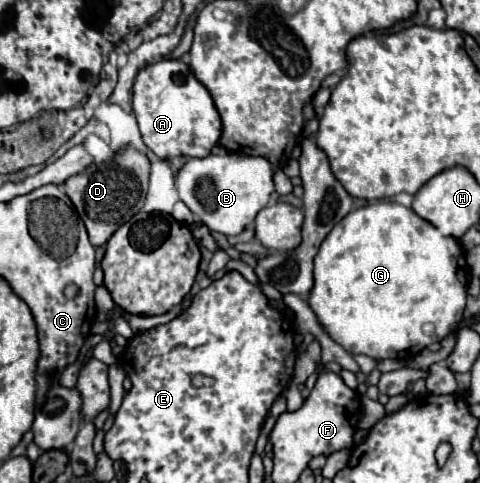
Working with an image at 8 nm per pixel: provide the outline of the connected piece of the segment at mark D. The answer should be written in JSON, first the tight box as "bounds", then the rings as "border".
{"bounds":[63,147,151,247],"border":[[[123,147],[115,151],[109,161],[93,163],[63,183],[65,193],[73,201],[79,217],[87,227],[93,247],[105,245],[109,237],[143,207],[149,185],[149,169],[151,159],[145,153],[133,147]]]}

